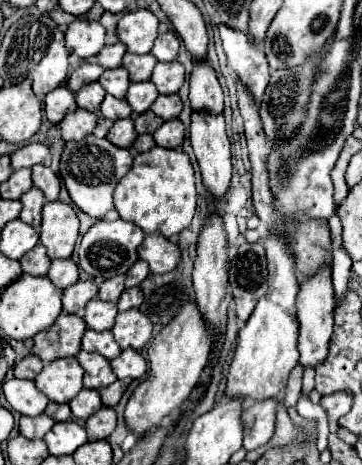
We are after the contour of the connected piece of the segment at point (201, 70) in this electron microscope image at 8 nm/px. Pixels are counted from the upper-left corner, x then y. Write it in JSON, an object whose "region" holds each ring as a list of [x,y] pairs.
{"region":[[[199,62],[193,66],[189,82],[191,82],[189,102],[197,114],[209,116],[223,114],[223,90],[207,62]]]}

